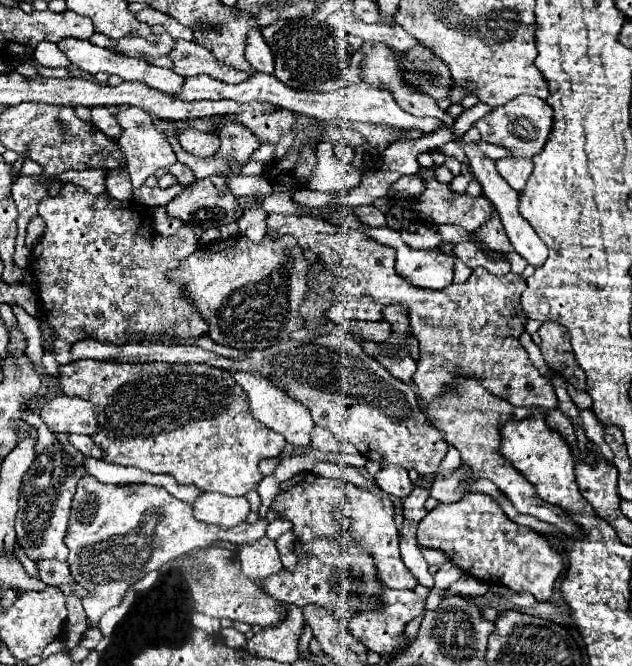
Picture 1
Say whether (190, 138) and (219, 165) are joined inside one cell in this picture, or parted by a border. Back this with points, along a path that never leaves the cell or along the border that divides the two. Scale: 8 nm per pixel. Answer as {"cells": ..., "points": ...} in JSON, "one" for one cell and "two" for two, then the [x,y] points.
{"cells":"two","points":[[180,132],[180,144],[183,146],[183,149],[191,153],[191,155],[202,158],[212,157],[213,155],[216,155]]}

